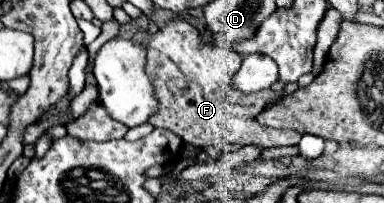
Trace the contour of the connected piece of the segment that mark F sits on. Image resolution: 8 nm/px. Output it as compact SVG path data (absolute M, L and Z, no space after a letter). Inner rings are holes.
M175 20L169 22L163 30L155 36L149 32L137 32L137 42L147 42L147 72L153 78L153 86L159 98L161 108L149 120L155 128L169 128L177 134L183 142L189 142L199 148L207 146L225 146L225 144L239 144L239 146L259 146L259 148L273 148L273 146L297 146L301 140L299 132L293 130L273 130L267 126L259 126L255 120L257 112L265 106L277 104L285 98L285 92L275 92L271 88L243 94L235 88L235 72L239 72L243 56L235 50L223 48L209 48L209 44L199 40L199 32L183 22Z

